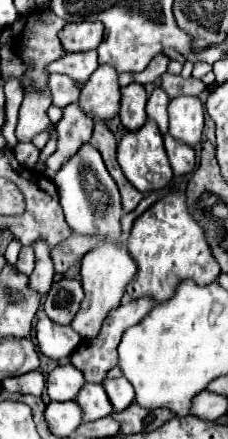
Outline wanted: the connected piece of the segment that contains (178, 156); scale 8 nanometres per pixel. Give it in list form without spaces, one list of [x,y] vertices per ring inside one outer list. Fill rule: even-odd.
[[[165,135],[165,151],[167,151],[167,157],[169,157],[169,163],[173,167],[173,173],[175,175],[187,175],[189,171],[195,169],[195,151],[181,143],[181,141],[175,141],[171,135]]]

